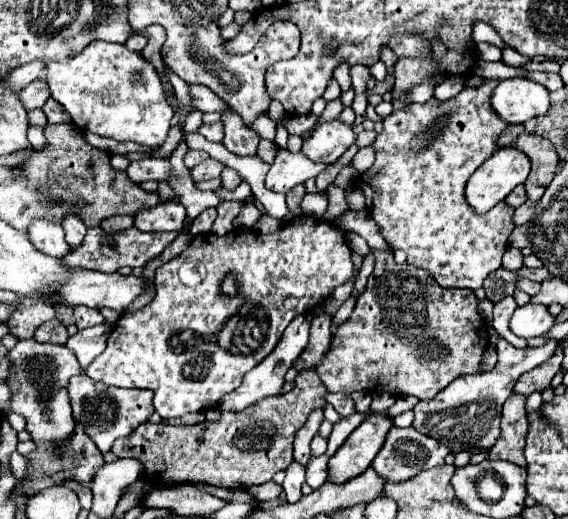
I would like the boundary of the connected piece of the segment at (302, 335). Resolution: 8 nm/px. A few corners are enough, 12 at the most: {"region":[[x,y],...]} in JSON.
{"region":[[312,314],[290,322],[282,342],[218,408],[242,412],[280,394],[308,344]]}

